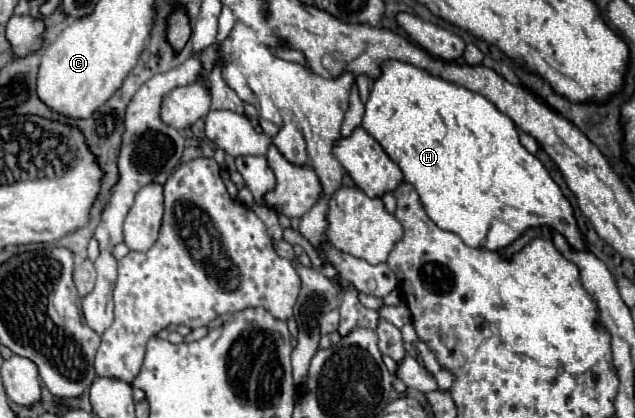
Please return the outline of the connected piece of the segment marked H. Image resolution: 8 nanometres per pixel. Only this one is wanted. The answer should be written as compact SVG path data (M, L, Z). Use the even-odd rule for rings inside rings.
M386 61L380 65L380 77L372 83L362 127L402 169L404 179L418 191L426 215L430 215L438 227L460 235L468 247L496 251L508 247L530 227L548 227L566 235L574 249L586 249L572 215L572 205L536 155L520 145L512 119L500 113L484 95L434 77L410 63Z

